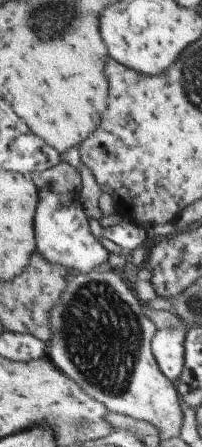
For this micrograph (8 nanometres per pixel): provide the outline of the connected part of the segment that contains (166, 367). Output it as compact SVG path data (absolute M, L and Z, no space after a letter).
M156 329L150 345L157 368L171 382L177 381L184 363L184 329Z

